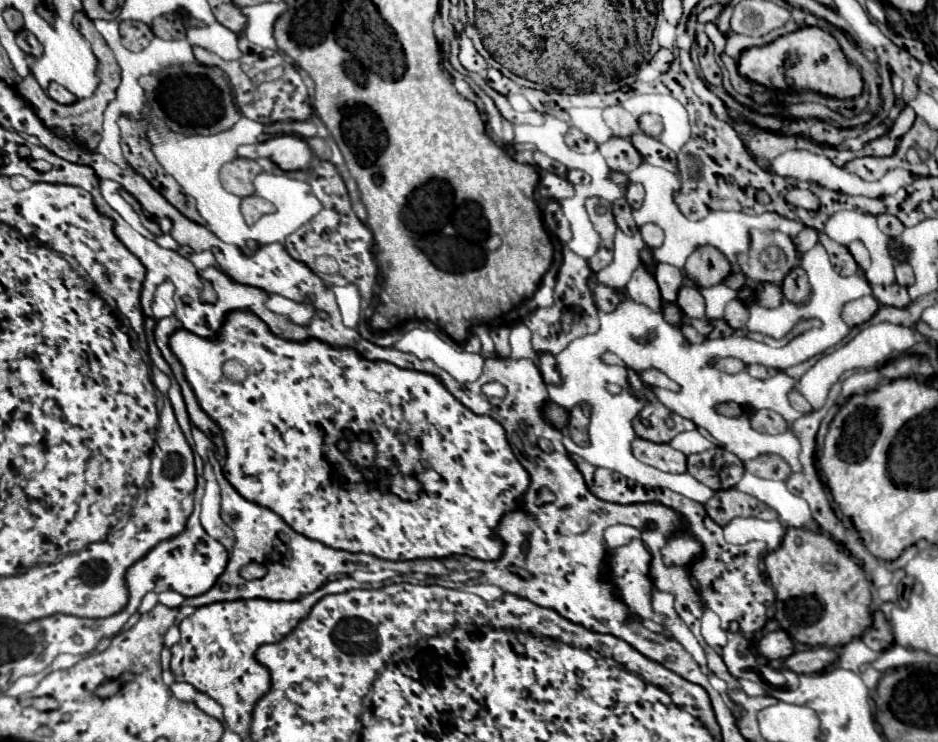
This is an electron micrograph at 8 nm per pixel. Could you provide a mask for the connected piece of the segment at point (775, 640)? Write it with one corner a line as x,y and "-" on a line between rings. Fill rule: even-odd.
784,630
768,632
762,638
758,638
756,650
770,660
784,660
794,654
794,640

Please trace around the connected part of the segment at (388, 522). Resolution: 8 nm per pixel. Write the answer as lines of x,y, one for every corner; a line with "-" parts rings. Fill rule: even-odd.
234,310
234,312
228,312
228,314
226,314
226,318
224,318
224,324
222,324
222,326
220,326
220,330
218,330
218,332
216,332
216,336
214,336
214,338
202,338
202,336
196,336
196,334
194,334
194,332
188,332
188,330
184,330
184,328
180,328
180,330
176,330
176,332
174,332
174,334
172,334
172,336
170,336
170,348
172,348
172,352
174,352
174,354
176,354
176,358
178,358
178,360
180,360
180,364
182,364
182,366
184,366
184,376
186,376
186,380
188,380
188,382
190,382
190,386
192,386
192,390
194,390
194,394
196,394
196,398
198,398
198,404
200,404
200,408
202,408
202,410
204,410
204,412
206,412
206,414
208,414
208,416
210,416
210,418
212,418
212,420
214,420
214,422
216,422
216,424
218,424
218,426
220,426
220,430
222,430
222,436
224,436
224,444
226,444
226,462
224,462
224,466
222,466
222,468
224,468
224,476
226,476
226,480
228,480
228,482
230,482
230,484
232,484
232,486
234,486
234,488
236,488
236,492
238,492
238,494
240,494
240,496
244,496
244,498
246,498
246,500
250,500
250,502
256,502
256,504
260,504
260,506
266,506
266,508
270,508
270,510
272,510
272,512
276,512
276,514
278,514
278,516
280,516
280,518
282,518
282,520
284,520
284,522
286,522
286,524
288,524
288,526
292,526
292,528
294,528
294,530
296,530
296,532
300,532
300,534
302,534
302,536
306,536
306,538
310,538
310,540
318,540
318,542
322,542
322,544
324,544
324,546
332,546
332,548
334,548
334,550
346,550
346,552
354,552
354,554
358,554
358,552
364,552
364,554
372,554
372,556
378,556
378,558
382,558
382,560
420,560
420,558
434,558
434,560
442,560
442,558
448,558
448,556
452,556
452,554
464,554
464,556
470,556
470,558
478,558
478,560
500,560
500,556
502,556
502,554
504,554
504,544
500,544
500,540
496,540
496,524
500,524
500,516
504,516
504,512
512,512
512,508
516,508
516,500
520,500
520,496
524,496
524,492
526,492
526,490
528,490
528,484
530,484
530,476
528,476
528,472
526,472
526,470
524,470
524,468
522,468
522,464
520,464
520,462
518,462
518,460
516,460
516,456
514,456
514,452
512,452
512,448
510,448
510,444
508,444
508,440
506,440
506,434
504,434
504,428
502,428
502,424
500,424
500,422
496,422
496,420
492,420
492,416
480,416
480,414
474,414
474,412
468,412
468,408
464,408
464,404
460,404
460,402
458,402
458,400
456,400
456,398
454,398
454,396
452,396
452,394
450,394
450,392
448,392
448,388
444,388
444,384
440,384
440,380
436,380
436,376
432,376
432,374
428,374
428,372
416,372
416,370
406,370
406,368
398,368
398,366
394,366
394,364
390,364
390,362
380,362
380,360
376,360
376,362
368,362
368,360
366,360
366,358
362,358
362,356
360,356
360,354
358,354
358,352
356,352
356,350
352,350
352,348
328,348
328,344
324,344
324,342
322,342
322,340
304,340
304,342
292,342
292,340
284,340
284,338
280,338
280,336
276,336
276,334
274,334
274,332
272,332
272,330
270,330
270,328
268,328
268,324
264,324
264,320
260,320
260,318
258,318
258,316
256,316
256,314
254,314
254,312
252,312
252,310
-
228,360
238,360
238,362
240,362
240,364
242,364
242,366
244,366
244,368
246,368
246,372
248,372
248,376
246,376
246,380
244,380
244,382
232,382
232,380
228,380
228,378
224,378
224,374
222,374
222,366
224,366
224,362
228,362
-
344,428
348,428
348,430
352,430
352,432
344,432
344,436
342,436
342,438
340,438
340,440
338,440
338,450
340,450
340,452
342,452
342,454
344,454
344,456
348,456
348,460
352,460
352,464
356,464
356,468
360,468
360,472
364,472
364,480
380,480
380,482
388,482
388,476
386,476
386,474
384,474
384,472
380,472
380,474
378,474
378,470
384,470
384,468
386,468
386,470
388,470
388,472
390,472
390,476
392,476
392,478
398,478
398,476
396,476
396,468
392,468
392,466
390,466
390,460
392,460
392,458
396,458
396,460
400,460
400,472
406,472
406,470
404,470
404,462
402,462
402,458
406,458
406,460
412,460
412,462
414,462
414,464
412,464
412,470
414,470
414,478
416,478
416,480
418,480
418,482
420,482
420,484
422,484
422,492
420,492
420,496
418,496
418,498
416,498
416,500
402,500
402,498
400,498
400,496
398,496
398,494
394,494
394,490
390,490
390,488
386,488
386,486
380,486
380,484
376,484
376,486
374,486
374,484
368,484
368,482
364,482
364,480
362,480
362,476
360,476
360,472
358,472
358,470
356,470
356,468
352,468
352,466
350,466
350,464
348,464
348,460
344,460
344,462
342,462
342,464
340,464
340,472
342,472
342,476
344,476
344,478
346,478
346,482
344,482
344,484
336,484
336,482
334,482
334,480
332,480
332,470
330,470
330,466
328,466
328,464
326,464
326,458
324,458
324,456
322,456
322,438
324,438
324,440
330,440
330,442
336,442
336,438
338,438
338,430
344,430
-
356,430
362,430
362,432
366,432
366,434
370,434
370,436
372,436
372,440
374,440
374,442
376,442
376,446
378,446
378,456
376,456
376,448
372,448
372,440
368,440
368,436
360,436
360,434
354,434
354,432
356,432
-
416,442
420,442
420,446
422,446
422,452
420,452
420,454
414,454
414,444
416,444

